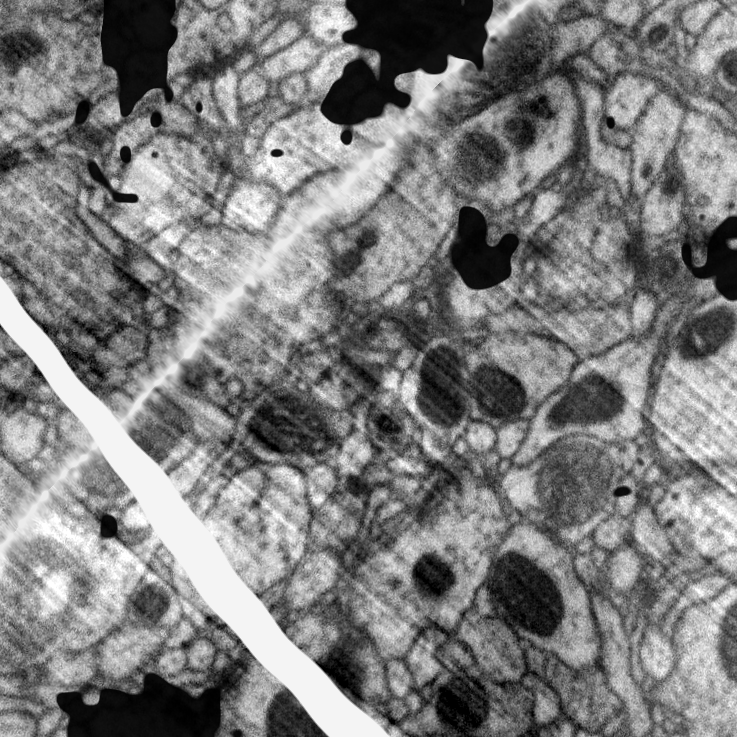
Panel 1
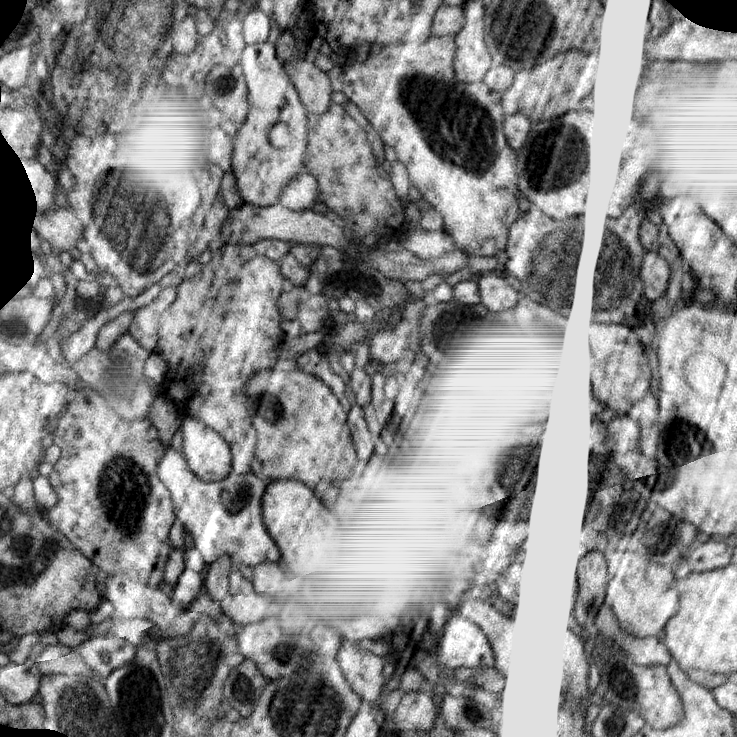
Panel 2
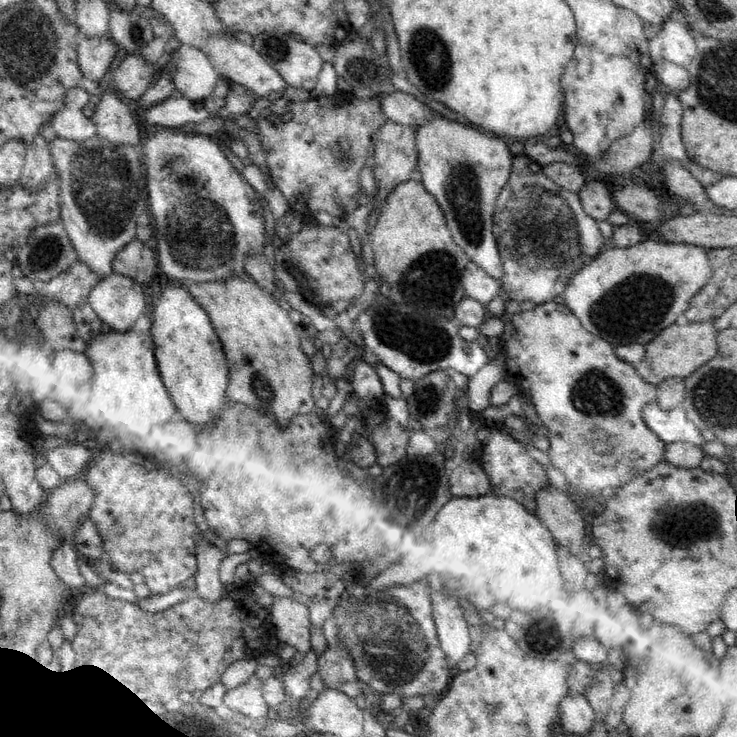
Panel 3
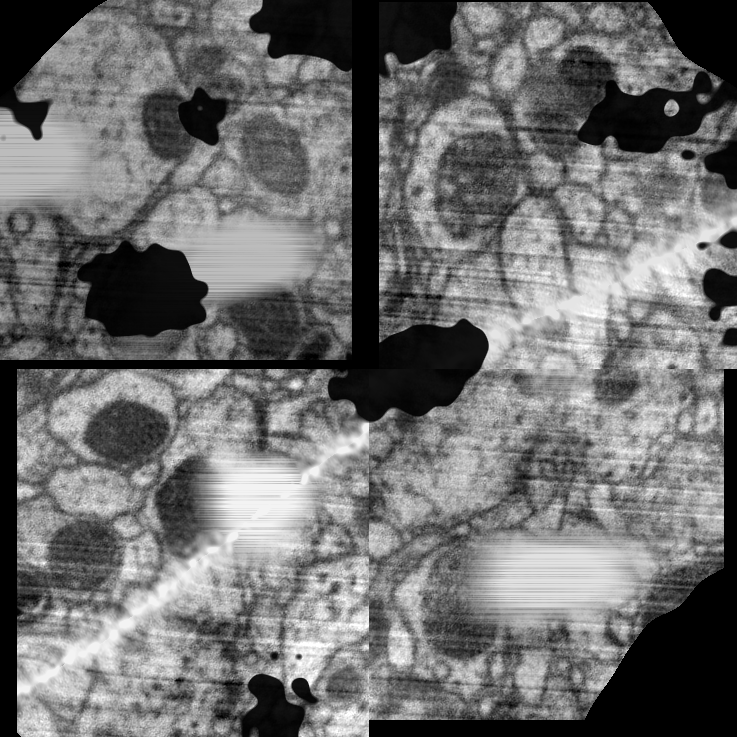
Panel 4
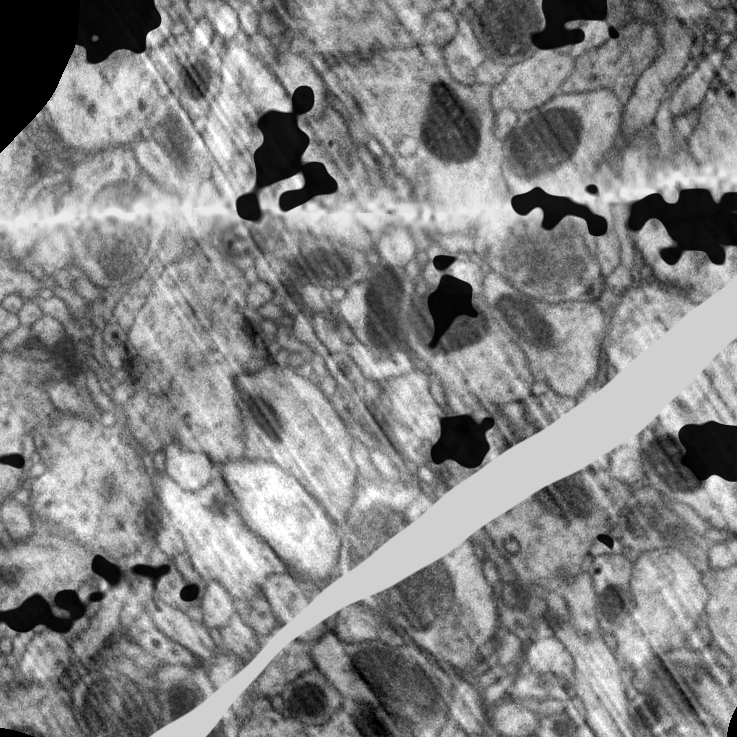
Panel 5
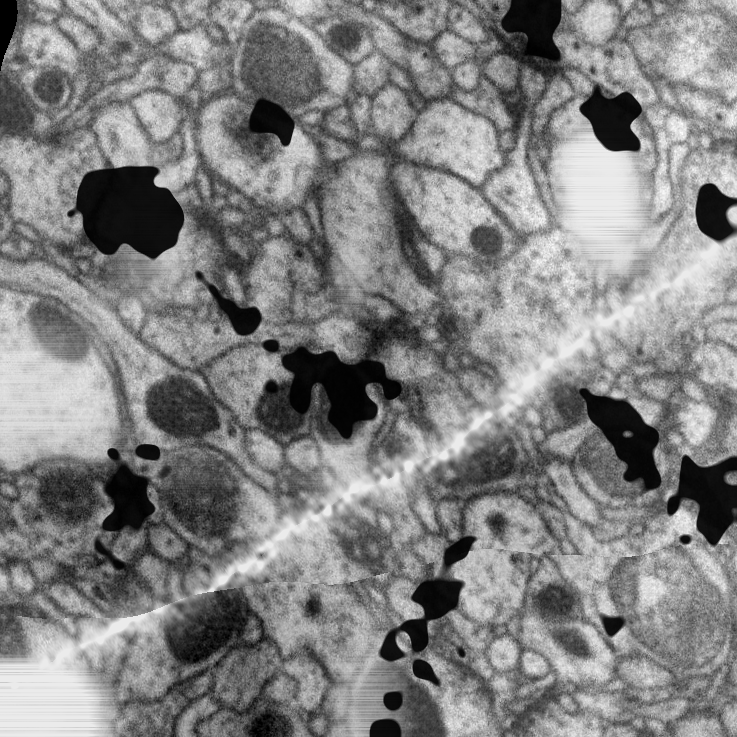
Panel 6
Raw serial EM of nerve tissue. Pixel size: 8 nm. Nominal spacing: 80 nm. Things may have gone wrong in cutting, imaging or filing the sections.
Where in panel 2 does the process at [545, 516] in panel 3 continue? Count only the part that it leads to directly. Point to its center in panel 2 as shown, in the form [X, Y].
[314, 86]

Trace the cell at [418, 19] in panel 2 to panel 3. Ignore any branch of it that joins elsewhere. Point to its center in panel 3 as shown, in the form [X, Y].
[674, 538]

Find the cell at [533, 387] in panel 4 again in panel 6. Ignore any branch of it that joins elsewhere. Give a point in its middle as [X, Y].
[511, 190]

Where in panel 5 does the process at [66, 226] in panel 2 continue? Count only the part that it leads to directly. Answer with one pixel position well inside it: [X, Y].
[54, 252]

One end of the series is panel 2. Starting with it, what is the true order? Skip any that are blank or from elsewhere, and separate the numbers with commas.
2, 4, 5, 3, 1, 6

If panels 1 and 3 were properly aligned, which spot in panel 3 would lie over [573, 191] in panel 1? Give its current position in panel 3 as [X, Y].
[258, 145]

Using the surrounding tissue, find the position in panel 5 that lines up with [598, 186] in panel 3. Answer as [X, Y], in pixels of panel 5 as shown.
[615, 219]

